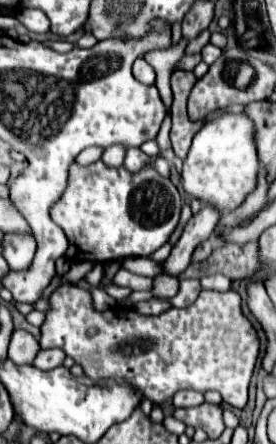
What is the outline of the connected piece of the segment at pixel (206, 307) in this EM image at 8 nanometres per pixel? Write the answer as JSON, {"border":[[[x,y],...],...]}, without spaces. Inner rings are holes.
{"border":[[[61,285],[51,295],[51,309],[41,327],[41,347],[61,347],[75,363],[83,365],[85,375],[93,381],[115,379],[133,383],[149,401],[165,403],[181,389],[193,391],[219,391],[223,401],[243,409],[247,403],[247,387],[259,357],[259,335],[253,323],[241,309],[237,291],[201,291],[197,301],[185,309],[169,309],[157,317],[141,315],[133,307],[113,307],[107,311],[93,309],[89,291],[77,285]]]}

